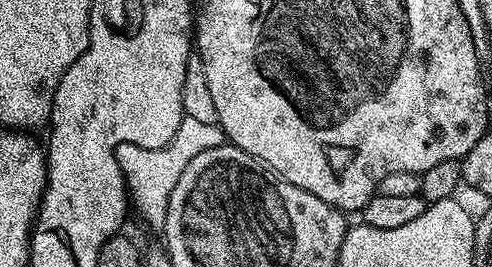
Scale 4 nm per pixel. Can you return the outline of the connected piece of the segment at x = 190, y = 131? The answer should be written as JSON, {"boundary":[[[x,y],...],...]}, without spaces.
{"boundary":[[[184,116],[174,134],[173,140],[164,146],[141,146],[138,142],[122,142],[115,149],[114,165],[119,165],[133,206],[139,209],[143,222],[152,226],[155,232],[162,231],[169,212],[169,196],[173,196],[173,188],[177,188],[177,180],[181,180],[181,172],[201,152],[209,152],[209,148],[224,145],[225,135],[218,122],[205,124]]]}

